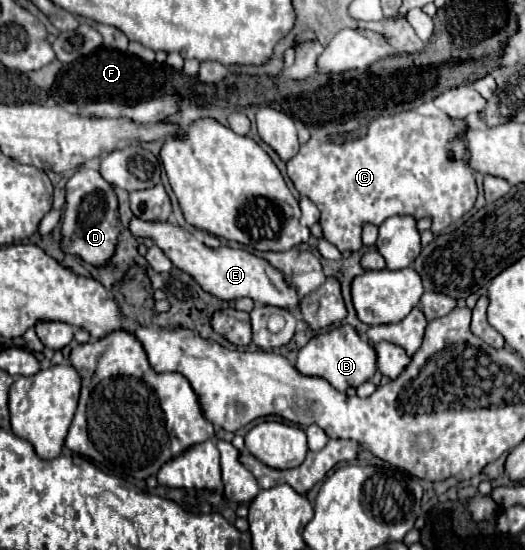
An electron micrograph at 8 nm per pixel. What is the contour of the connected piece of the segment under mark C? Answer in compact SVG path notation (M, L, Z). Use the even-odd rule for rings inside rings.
M409 110L393 116L373 118L365 136L351 138L355 130L359 130L359 122L353 120L345 124L321 126L311 134L311 140L301 144L299 152L287 162L287 176L293 180L299 194L309 198L321 212L319 224L323 228L323 238L335 244L339 250L359 250L363 246L361 226L365 222L379 226L383 220L399 214L431 218L431 232L437 236L443 228L451 226L473 208L477 200L475 176L471 166L467 166L467 152L463 150L463 142L455 142L455 146L451 146L451 138L455 138L459 132L449 118L427 118L415 110ZM447 150L455 150L455 158L451 158Z

